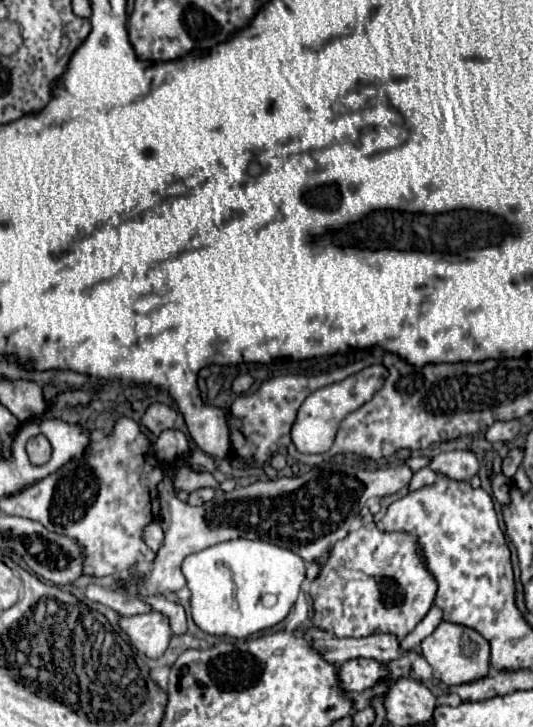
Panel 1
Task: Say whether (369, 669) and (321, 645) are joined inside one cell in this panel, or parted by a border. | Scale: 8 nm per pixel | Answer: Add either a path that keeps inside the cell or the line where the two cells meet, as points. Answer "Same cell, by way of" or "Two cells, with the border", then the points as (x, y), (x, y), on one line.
Two cells, with the border (339, 665), (345, 664), (345, 662), (348, 662), (349, 660), (354, 660), (355, 658), (368, 658), (378, 660), (382, 663), (386, 663)

